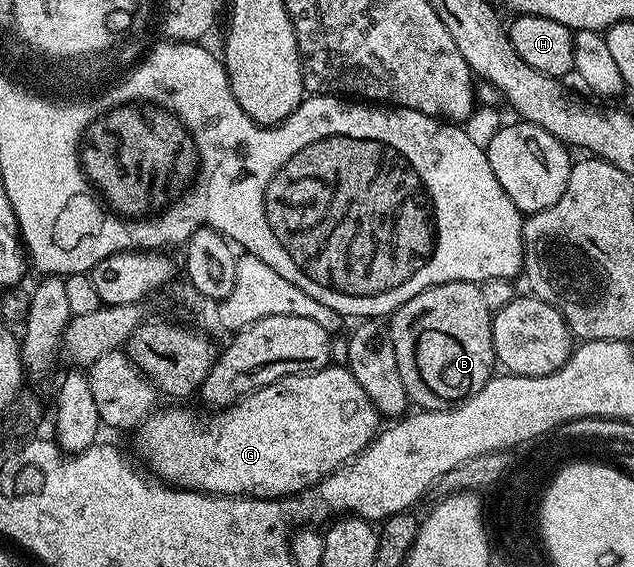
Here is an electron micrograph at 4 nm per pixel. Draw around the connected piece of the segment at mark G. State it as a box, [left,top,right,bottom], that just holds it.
[137,364,381,500]

